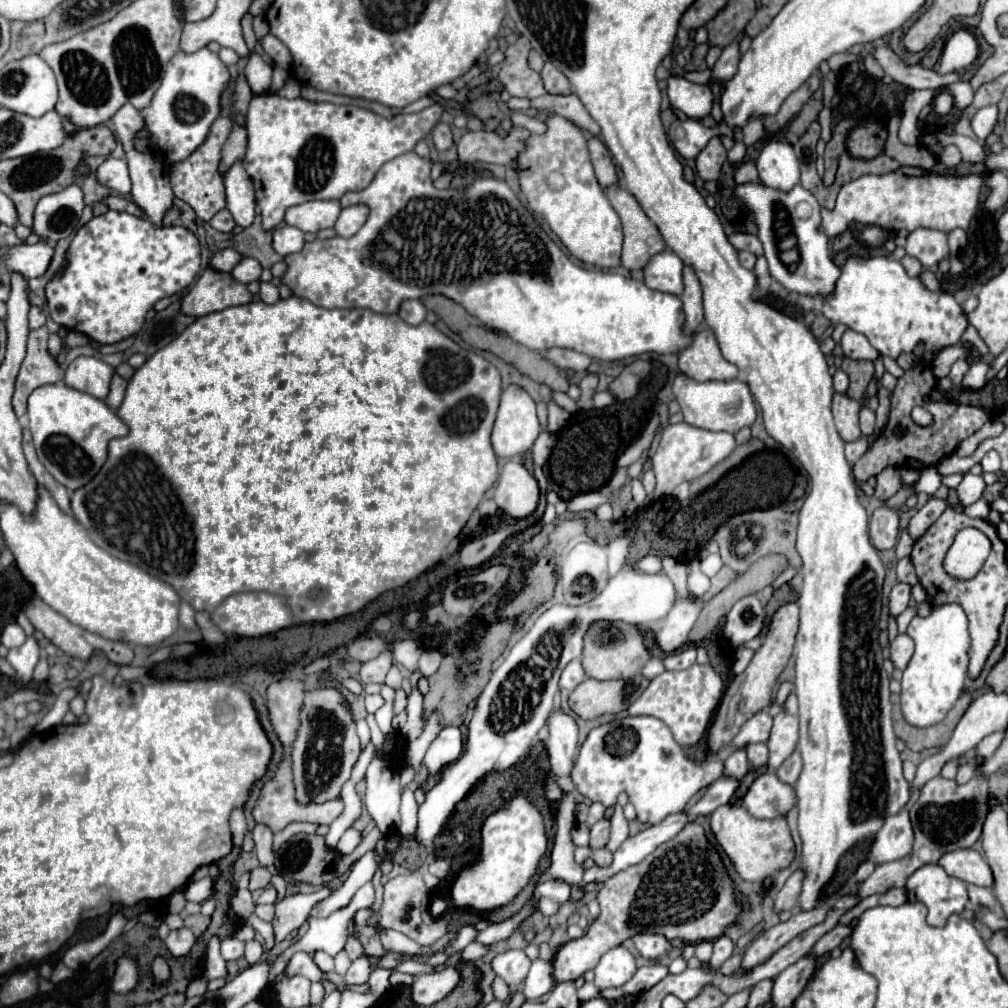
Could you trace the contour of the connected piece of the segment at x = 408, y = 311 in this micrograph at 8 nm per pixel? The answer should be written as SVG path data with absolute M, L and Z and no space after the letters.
M416 299L404 301L404 303L400 305L398 315L400 315L406 323L410 323L410 325L420 325L420 323L424 323L424 319L426 319L426 307L422 305L422 301L416 301Z

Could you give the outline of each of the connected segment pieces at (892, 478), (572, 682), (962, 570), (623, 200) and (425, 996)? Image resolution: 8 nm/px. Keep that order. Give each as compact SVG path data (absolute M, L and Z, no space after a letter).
M888 467L888 469L884 469L884 471L878 475L878 485L876 485L874 497L880 499L880 501L886 501L886 499L890 499L900 487L902 487L900 471L894 469L894 467Z
M574 659L574 661L570 661L570 663L566 665L566 669L562 671L562 677L560 677L560 689L574 691L584 679L586 679L586 675L584 675L582 661L580 661L580 659Z
M968 527L954 537L944 559L944 571L948 571L954 579L972 579L972 575L976 575L988 559L988 553L990 539L982 531Z
M620 185L608 187L608 199L622 219L624 249L622 265L628 271L644 269L644 263L666 249L666 243L656 225L646 217L640 203Z
M456 967L442 969L438 973L420 975L412 985L412 999L418 1005L434 1005L442 1001L460 983L460 973Z

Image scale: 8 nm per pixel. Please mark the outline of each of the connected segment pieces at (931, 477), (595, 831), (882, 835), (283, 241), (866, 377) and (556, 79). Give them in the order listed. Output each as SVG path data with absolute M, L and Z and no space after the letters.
M926 467L922 473L920 473L920 479L918 479L918 485L914 487L916 493L924 491L928 495L934 495L934 491L938 491L938 487L942 485L942 475L938 473L936 467Z
M604 817L598 821L590 831L590 849L602 849L606 847L610 837L610 819Z
M904 807L898 815L886 819L884 827L878 831L876 841L872 845L872 857L878 865L902 859L912 851L912 823L908 819L908 807Z
M280 225L274 229L274 251L278 255L290 255L298 253L304 245L304 233L290 225Z
M844 357L842 371L846 371L848 377L850 377L850 387L848 387L846 395L850 399L860 401L864 391L866 391L866 387L868 387L868 383L874 377L874 363L872 361L854 361L854 359Z
M546 63L542 69L542 81L548 93L570 93L570 83L562 71L558 71L552 63Z

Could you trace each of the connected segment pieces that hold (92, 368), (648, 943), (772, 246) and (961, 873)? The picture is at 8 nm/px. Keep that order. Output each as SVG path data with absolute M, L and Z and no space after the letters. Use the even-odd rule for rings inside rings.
M78 357L68 365L64 383L76 391L90 393L96 399L104 399L104 395L108 395L114 373L114 367L110 367L102 359Z
M652 933L634 935L632 941L634 941L636 949L640 951L640 955L646 957L646 959L656 959L656 957L664 955L672 947L664 935L652 935Z
M756 183L738 185L736 195L744 199L744 203L750 207L754 223L758 225L758 237L764 245L764 255L768 259L770 275L776 281L780 281L788 291L798 295L808 295L808 297L832 295L836 287L836 279L840 277L840 269L832 261L832 255L828 249L828 237L822 231L818 231L820 205L814 199L814 195L802 189L800 185L796 185L788 193L782 193ZM800 203L808 205L808 213L804 215L798 213Z
M960 849L960 851L950 851L946 853L938 865L946 869L948 875L962 879L966 883L978 885L978 887L994 887L994 875L988 863L980 857L978 851L974 849Z

